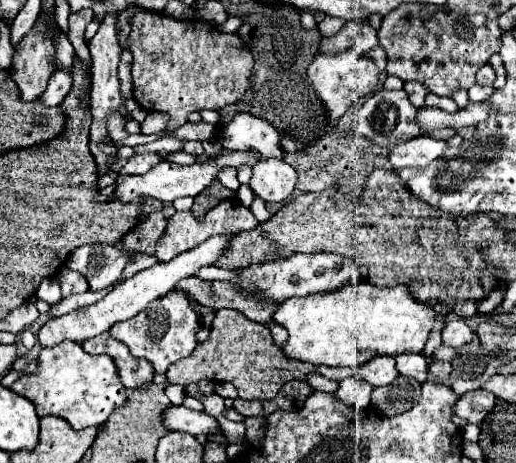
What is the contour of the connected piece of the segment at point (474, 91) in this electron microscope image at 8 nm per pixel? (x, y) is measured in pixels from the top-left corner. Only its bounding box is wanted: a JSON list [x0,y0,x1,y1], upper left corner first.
[468,84,494,102]

